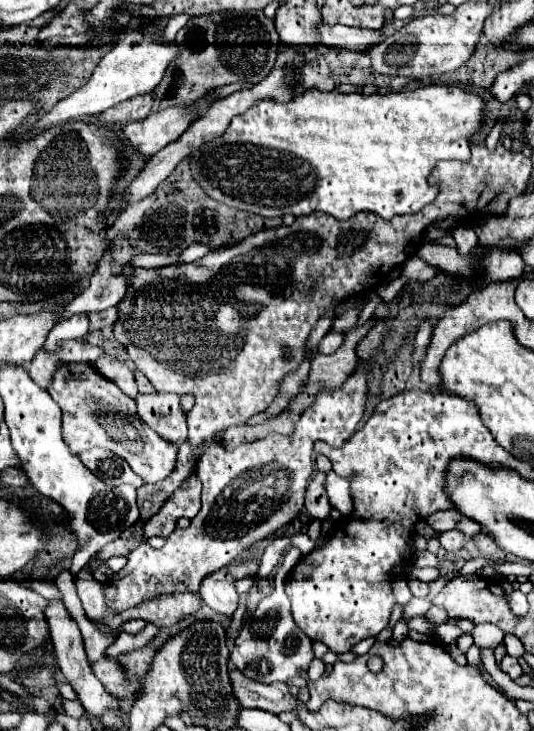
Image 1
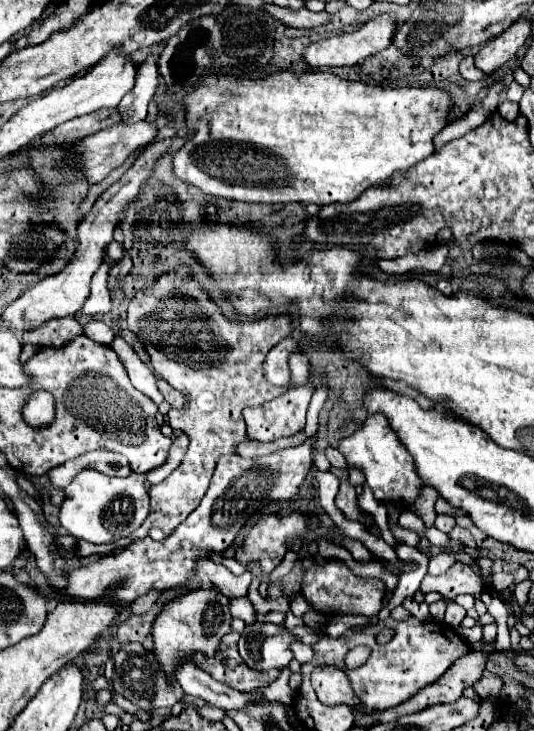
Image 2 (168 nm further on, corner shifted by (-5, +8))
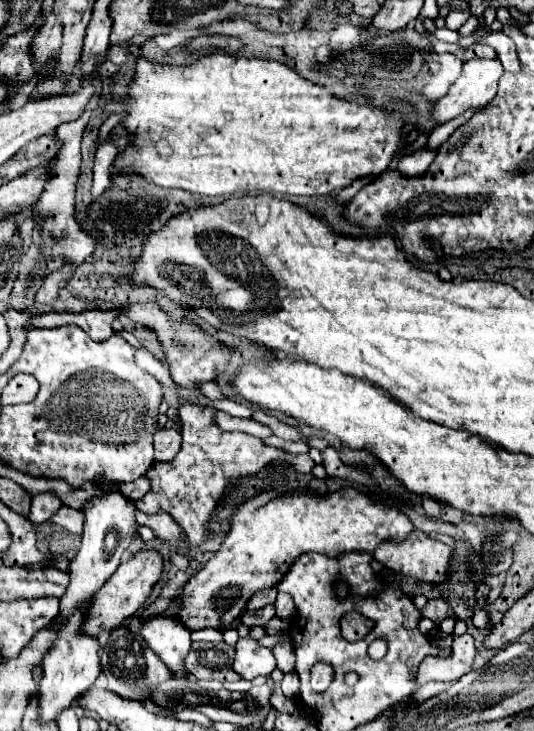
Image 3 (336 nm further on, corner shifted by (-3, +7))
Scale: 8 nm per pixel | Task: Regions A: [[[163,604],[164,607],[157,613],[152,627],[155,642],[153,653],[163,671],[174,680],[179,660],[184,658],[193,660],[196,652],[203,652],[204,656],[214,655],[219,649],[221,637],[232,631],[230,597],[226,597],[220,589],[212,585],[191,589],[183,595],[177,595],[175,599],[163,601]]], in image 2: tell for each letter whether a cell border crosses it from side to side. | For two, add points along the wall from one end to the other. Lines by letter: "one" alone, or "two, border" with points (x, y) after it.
A: one

